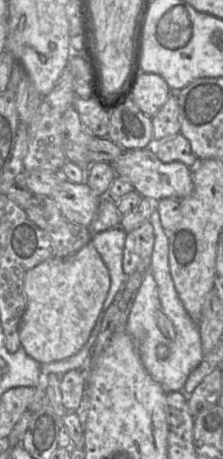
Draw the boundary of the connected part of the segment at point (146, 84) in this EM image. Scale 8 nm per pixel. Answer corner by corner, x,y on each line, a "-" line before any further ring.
141,73
130,98
149,117
153,117
166,103
172,90
165,79
155,73

